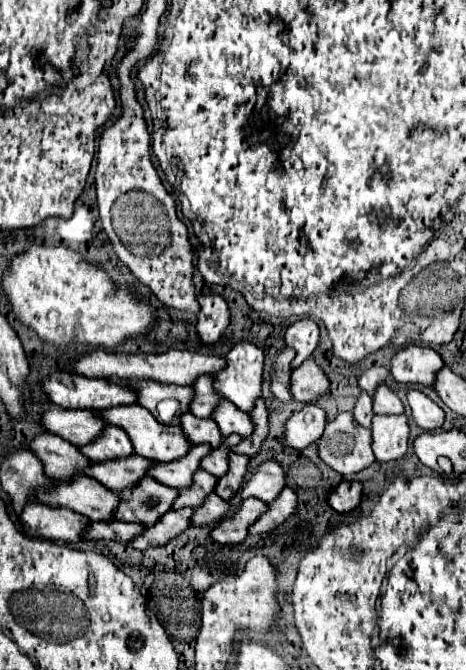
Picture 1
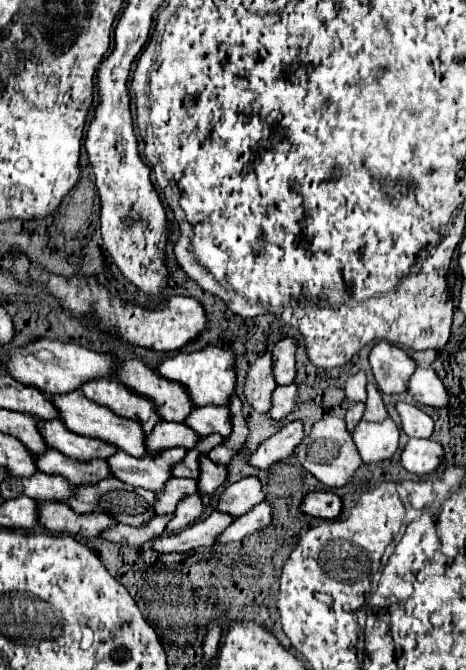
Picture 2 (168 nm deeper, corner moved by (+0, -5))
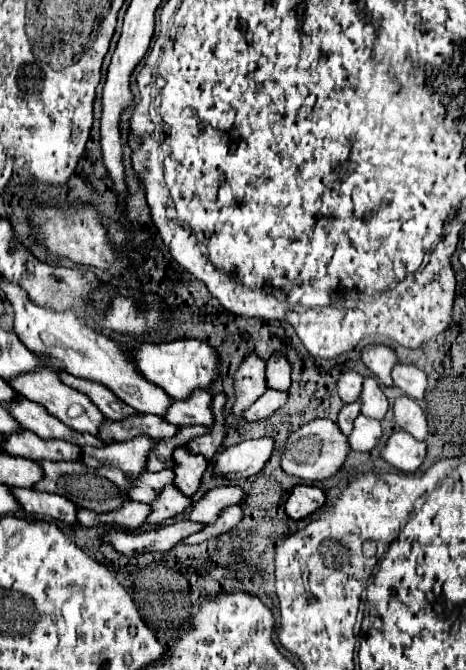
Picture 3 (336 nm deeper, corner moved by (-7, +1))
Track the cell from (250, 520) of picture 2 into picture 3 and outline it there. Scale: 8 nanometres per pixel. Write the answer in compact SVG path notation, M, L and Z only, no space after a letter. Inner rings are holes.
M232 505L232 507L224 509L224 511L220 513L220 517L218 517L214 523L204 525L198 533L186 537L182 543L194 545L194 543L208 541L208 539L212 539L212 537L218 537L218 535L230 531L230 529L232 529L236 523L240 523L240 521L242 521L242 507L240 507L240 505Z

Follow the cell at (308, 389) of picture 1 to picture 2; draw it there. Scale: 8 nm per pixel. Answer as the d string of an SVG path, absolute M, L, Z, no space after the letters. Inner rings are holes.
M295 383L291 385L283 385L283 387L277 387L273 391L273 407L269 411L269 415L273 419L283 419L287 417L295 405L297 405L297 395L299 395L299 387Z

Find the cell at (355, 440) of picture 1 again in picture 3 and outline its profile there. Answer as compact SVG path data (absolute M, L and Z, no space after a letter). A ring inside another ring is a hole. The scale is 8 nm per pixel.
M314 419L286 439L284 451L280 455L280 467L284 473L300 477L302 481L320 481L338 473L338 469L346 461L348 451L350 449L346 443L346 435L340 433L336 423L332 423L330 419Z

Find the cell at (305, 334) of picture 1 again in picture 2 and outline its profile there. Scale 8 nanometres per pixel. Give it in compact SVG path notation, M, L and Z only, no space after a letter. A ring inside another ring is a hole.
M285 337L275 345L273 369L275 369L275 379L279 385L293 383L293 379L295 379L295 355L297 355L297 341L291 337Z

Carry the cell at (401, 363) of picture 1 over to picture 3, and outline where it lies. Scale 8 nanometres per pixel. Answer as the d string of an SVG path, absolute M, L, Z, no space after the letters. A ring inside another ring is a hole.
M366 345L362 349L360 359L386 387L392 385L390 371L392 371L392 365L398 363L398 359L396 359L396 353L390 347L386 347L386 345Z

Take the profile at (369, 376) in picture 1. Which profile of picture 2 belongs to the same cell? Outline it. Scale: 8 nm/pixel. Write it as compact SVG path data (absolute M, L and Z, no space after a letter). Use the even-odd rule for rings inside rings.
M359 371L345 383L345 395L351 401L365 401L365 387L367 387L367 375L365 371Z

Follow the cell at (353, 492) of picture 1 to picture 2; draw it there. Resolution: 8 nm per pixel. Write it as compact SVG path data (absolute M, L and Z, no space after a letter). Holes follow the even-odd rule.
M331 491L307 493L303 497L301 509L319 519L337 519L343 509L343 499Z

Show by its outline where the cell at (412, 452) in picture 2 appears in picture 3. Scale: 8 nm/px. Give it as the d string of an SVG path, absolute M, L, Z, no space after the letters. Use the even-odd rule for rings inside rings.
M398 431L388 437L380 457L404 473L414 473L426 457L426 445L416 441L410 433Z

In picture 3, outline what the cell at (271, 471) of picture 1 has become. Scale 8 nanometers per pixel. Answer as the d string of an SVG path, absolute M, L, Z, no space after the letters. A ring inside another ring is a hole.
M234 485L214 487L200 501L194 503L194 507L190 509L186 519L206 525L208 521L214 521L220 515L220 509L238 505L242 501L244 501L244 491L240 487L234 487Z

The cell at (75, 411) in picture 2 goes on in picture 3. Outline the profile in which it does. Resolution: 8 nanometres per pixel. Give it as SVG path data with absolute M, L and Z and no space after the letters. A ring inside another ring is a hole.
M40 367L40 369L34 369L34 371L28 371L28 373L22 373L18 377L10 377L8 379L8 385L12 385L12 389L28 399L28 401L34 401L38 405L42 405L52 417L60 419L64 425L72 427L74 431L86 431L90 435L96 435L96 425L100 425L102 417L100 417L100 411L80 393L76 393L76 389L64 385L56 373L52 373L52 369L46 369L46 367Z

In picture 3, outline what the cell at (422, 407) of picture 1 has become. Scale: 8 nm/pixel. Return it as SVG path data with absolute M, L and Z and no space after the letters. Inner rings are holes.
M398 397L394 401L394 421L412 437L416 437L418 441L424 441L428 433L428 423L426 423L424 411L416 405L414 399Z

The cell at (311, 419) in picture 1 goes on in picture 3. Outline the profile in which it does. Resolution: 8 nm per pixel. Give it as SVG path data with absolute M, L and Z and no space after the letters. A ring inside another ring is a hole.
M268 437L242 441L234 447L228 447L216 457L212 477L224 477L228 481L252 477L262 471L264 463L270 459L272 447L274 441Z

